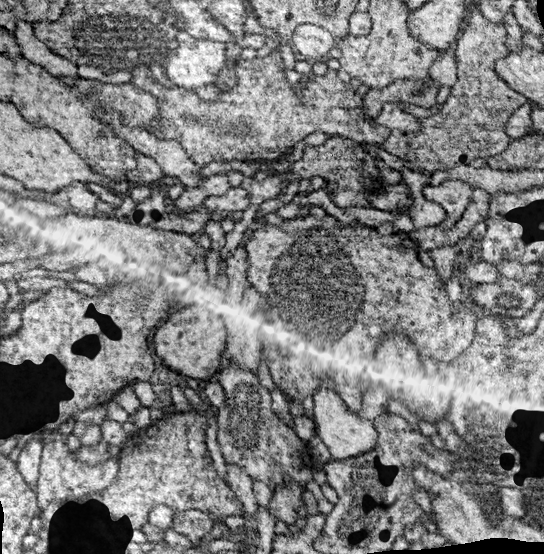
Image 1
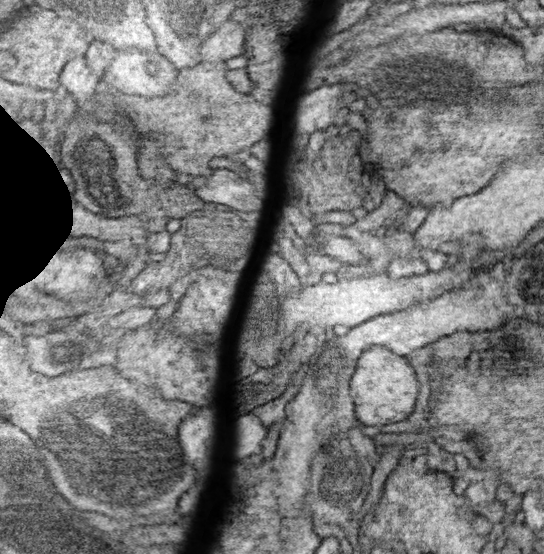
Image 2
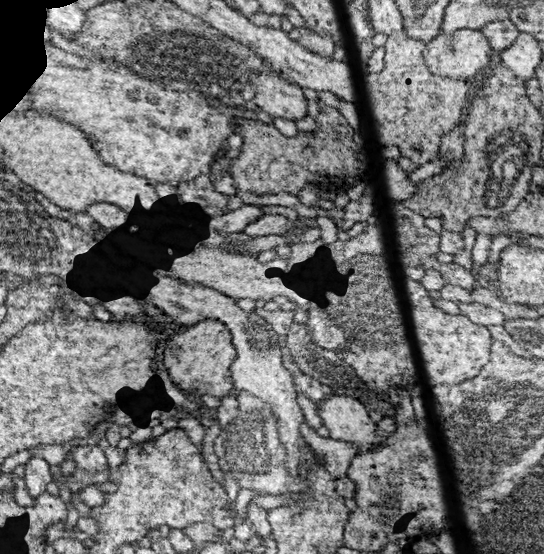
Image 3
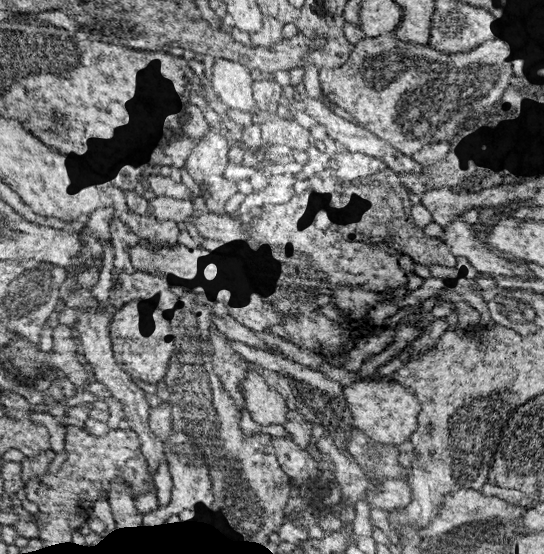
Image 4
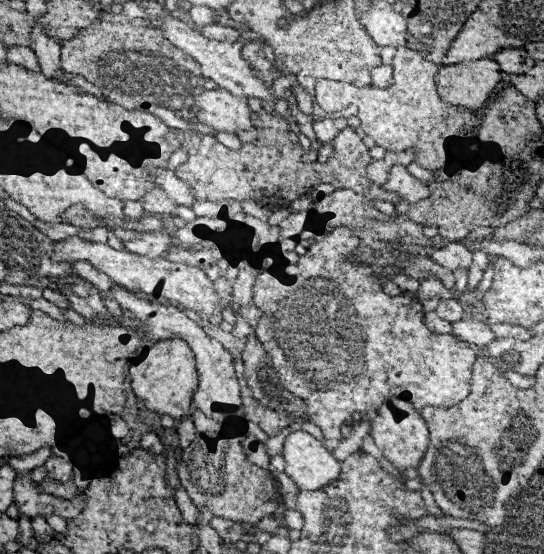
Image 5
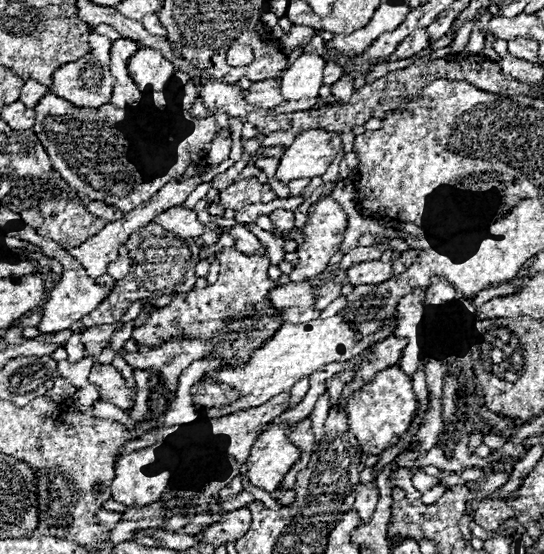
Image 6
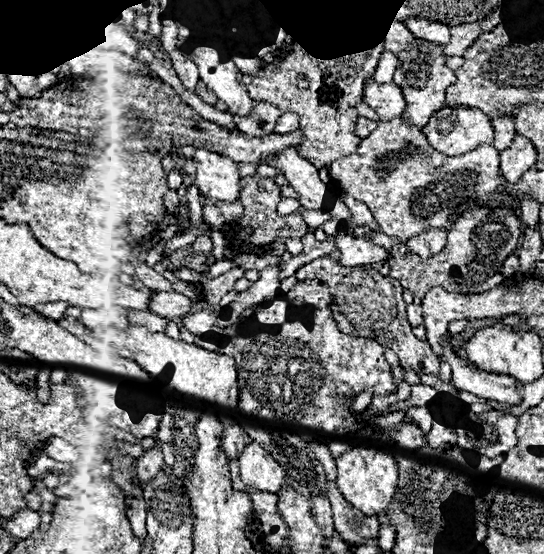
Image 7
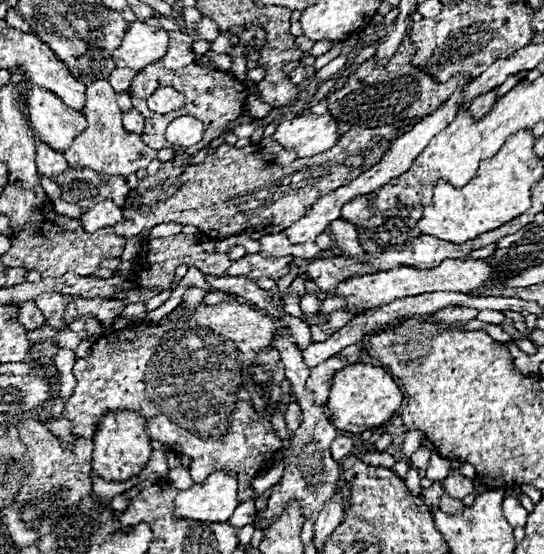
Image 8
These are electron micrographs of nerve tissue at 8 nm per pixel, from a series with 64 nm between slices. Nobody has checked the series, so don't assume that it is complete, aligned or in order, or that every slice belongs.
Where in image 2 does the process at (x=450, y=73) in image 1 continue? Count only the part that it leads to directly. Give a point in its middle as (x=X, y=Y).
(x=155, y=168)

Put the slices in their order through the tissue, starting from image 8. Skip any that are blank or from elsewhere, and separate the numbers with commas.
8, 1, 5, 3, 2, 7, 4, 6

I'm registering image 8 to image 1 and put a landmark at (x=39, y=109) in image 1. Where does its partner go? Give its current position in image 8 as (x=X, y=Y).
(x=453, y=163)

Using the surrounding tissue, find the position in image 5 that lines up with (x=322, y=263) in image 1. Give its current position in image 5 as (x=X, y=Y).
(x=326, y=319)

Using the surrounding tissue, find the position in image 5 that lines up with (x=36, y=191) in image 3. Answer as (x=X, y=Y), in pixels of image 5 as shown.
(x=26, y=212)

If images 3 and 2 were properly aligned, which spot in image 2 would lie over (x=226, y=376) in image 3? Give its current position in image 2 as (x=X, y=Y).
(x=361, y=405)

